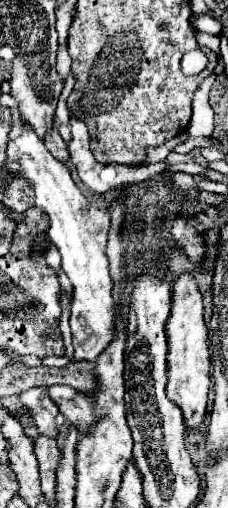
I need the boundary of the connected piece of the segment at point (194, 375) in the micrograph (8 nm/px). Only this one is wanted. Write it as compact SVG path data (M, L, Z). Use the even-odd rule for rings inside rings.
M189 274L179 276L173 286L173 306L171 316L167 320L167 340L169 340L169 382L167 396L183 410L185 426L199 428L207 414L207 394L211 386L211 362L209 362L209 346L207 346L207 326L203 320L203 304L201 294L197 290L195 280Z

